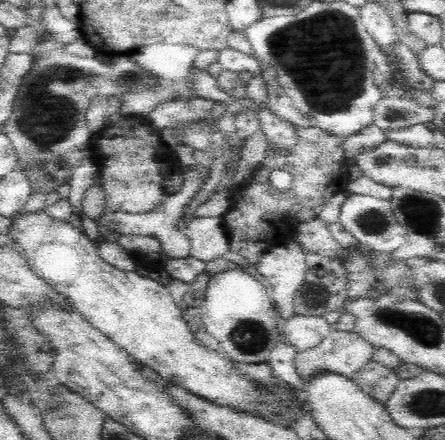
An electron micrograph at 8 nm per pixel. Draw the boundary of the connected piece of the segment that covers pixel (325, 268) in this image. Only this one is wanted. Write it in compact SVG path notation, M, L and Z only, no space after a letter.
M307 252L305 257L308 265L308 272L304 284L298 290L295 302L296 315L336 317L347 314L346 305L346 269L341 260L330 260L320 254Z

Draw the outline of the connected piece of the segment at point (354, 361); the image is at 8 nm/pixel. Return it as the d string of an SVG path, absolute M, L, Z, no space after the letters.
M332 330L318 346L296 352L294 354L294 367L296 367L298 377L306 385L306 389L312 386L311 382L315 381L318 375L324 373L334 373L336 376L352 381L355 374L372 361L372 352L374 352L374 346L364 340L364 337L355 330L350 332Z

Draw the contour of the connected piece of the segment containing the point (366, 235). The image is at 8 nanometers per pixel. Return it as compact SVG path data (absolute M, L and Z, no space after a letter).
M349 194L341 210L340 223L358 239L360 244L374 249L379 254L393 252L400 246L405 247L408 242L405 227L393 213L390 200Z

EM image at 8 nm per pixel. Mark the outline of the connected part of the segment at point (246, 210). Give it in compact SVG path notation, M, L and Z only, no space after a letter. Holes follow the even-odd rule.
M301 127L293 132L293 142L288 144L272 143L266 156L257 163L244 184L230 188L228 210L221 220L229 239L229 251L249 260L252 267L260 256L272 248L292 240L294 229L298 223L310 222L317 218L323 206L326 206L337 192L348 193L351 160L348 150L350 146L338 138L333 138L324 130L314 127ZM278 170L290 175L288 188L278 188L272 183L272 174Z

